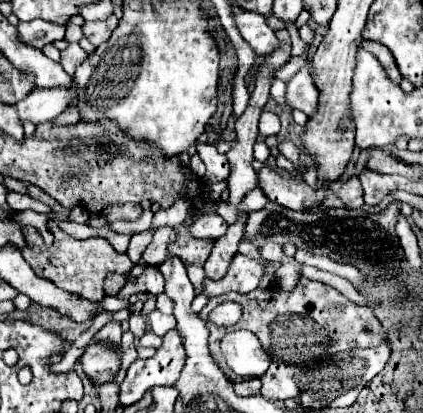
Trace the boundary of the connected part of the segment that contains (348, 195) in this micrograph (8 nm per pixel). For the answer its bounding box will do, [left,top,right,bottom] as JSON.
[337,177,365,209]

